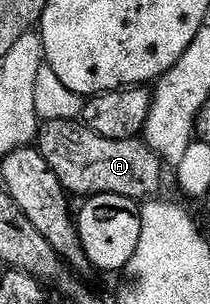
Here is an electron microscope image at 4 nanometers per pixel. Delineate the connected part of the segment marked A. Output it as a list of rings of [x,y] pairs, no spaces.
[[[47,120],[38,129],[36,147],[71,197],[116,194],[135,202],[145,202],[161,193],[158,191],[162,188],[164,165],[145,139],[100,138],[100,134],[88,130],[81,122]]]

